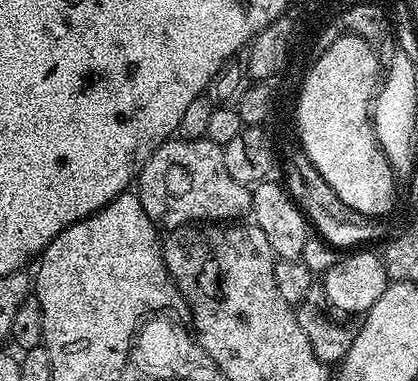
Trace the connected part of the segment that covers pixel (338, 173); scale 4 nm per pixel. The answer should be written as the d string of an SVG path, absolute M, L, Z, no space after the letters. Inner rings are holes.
M339 39L336 47L331 47L321 58L320 64L314 67L312 79L306 80L304 103L294 108L296 127L300 130L300 143L304 146L307 162L322 173L326 185L342 197L342 201L350 208L360 209L358 213L369 217L384 217L392 207L392 198L396 195L398 180L393 175L390 165L386 161L380 142L376 140L376 129L372 125L372 109L368 104L368 90L370 77L379 75L382 65L374 61L367 52L367 47L360 44L360 39Z

